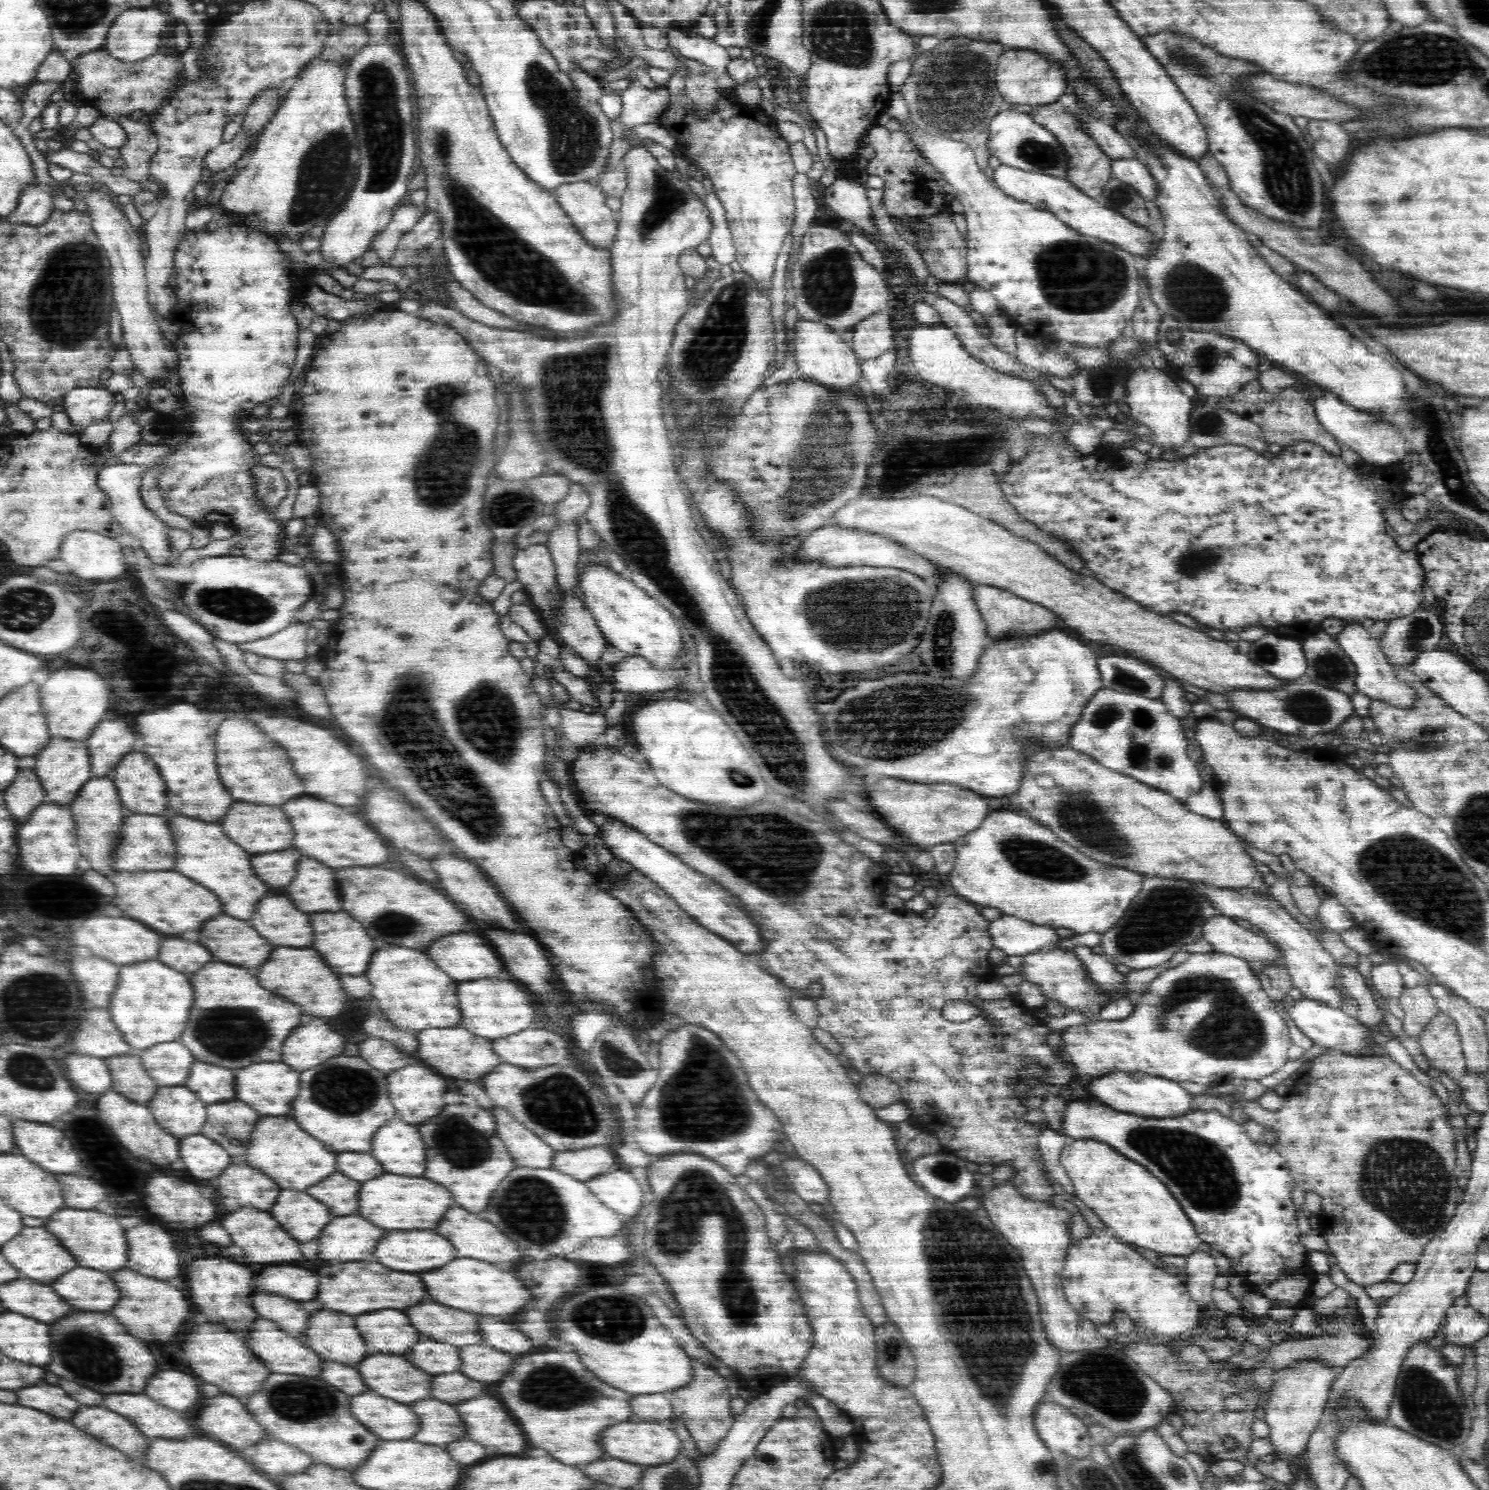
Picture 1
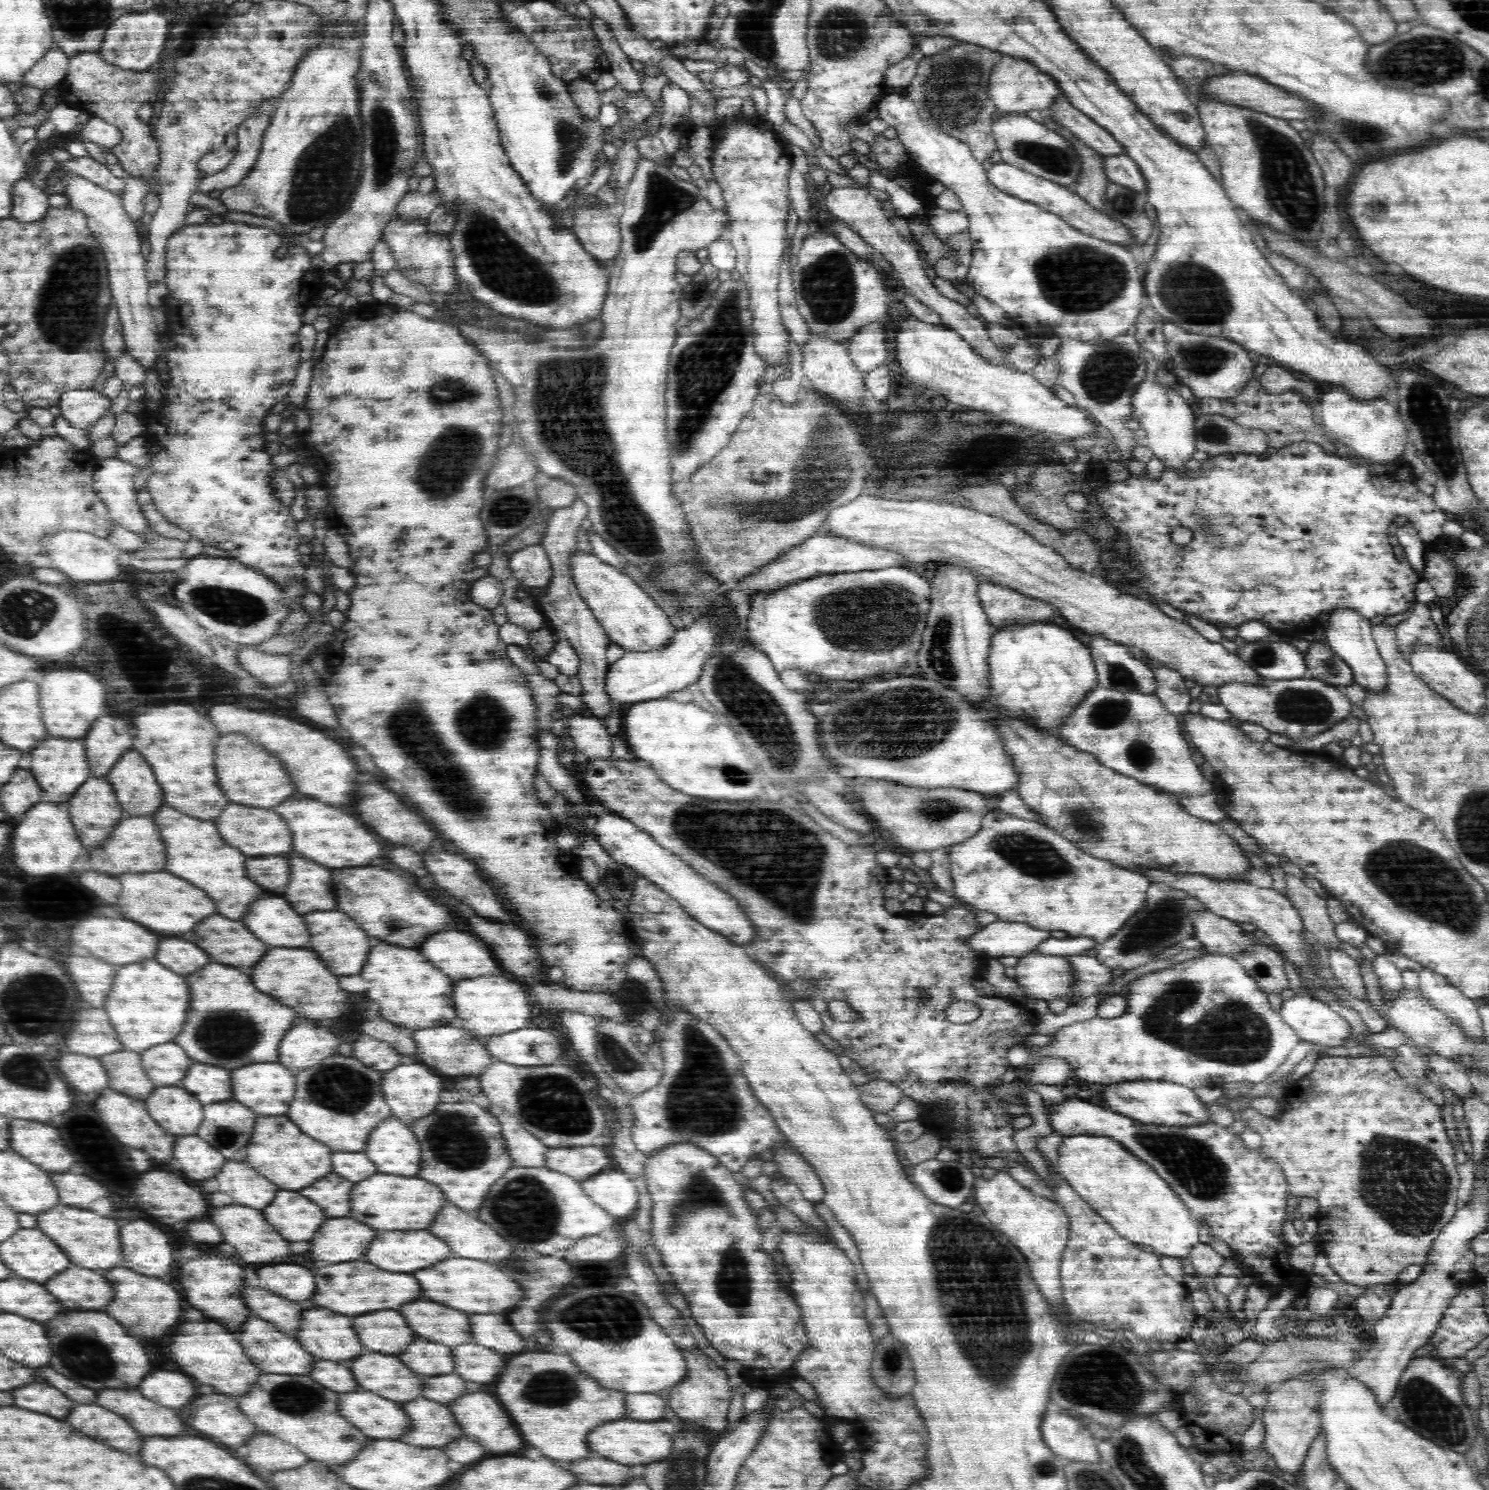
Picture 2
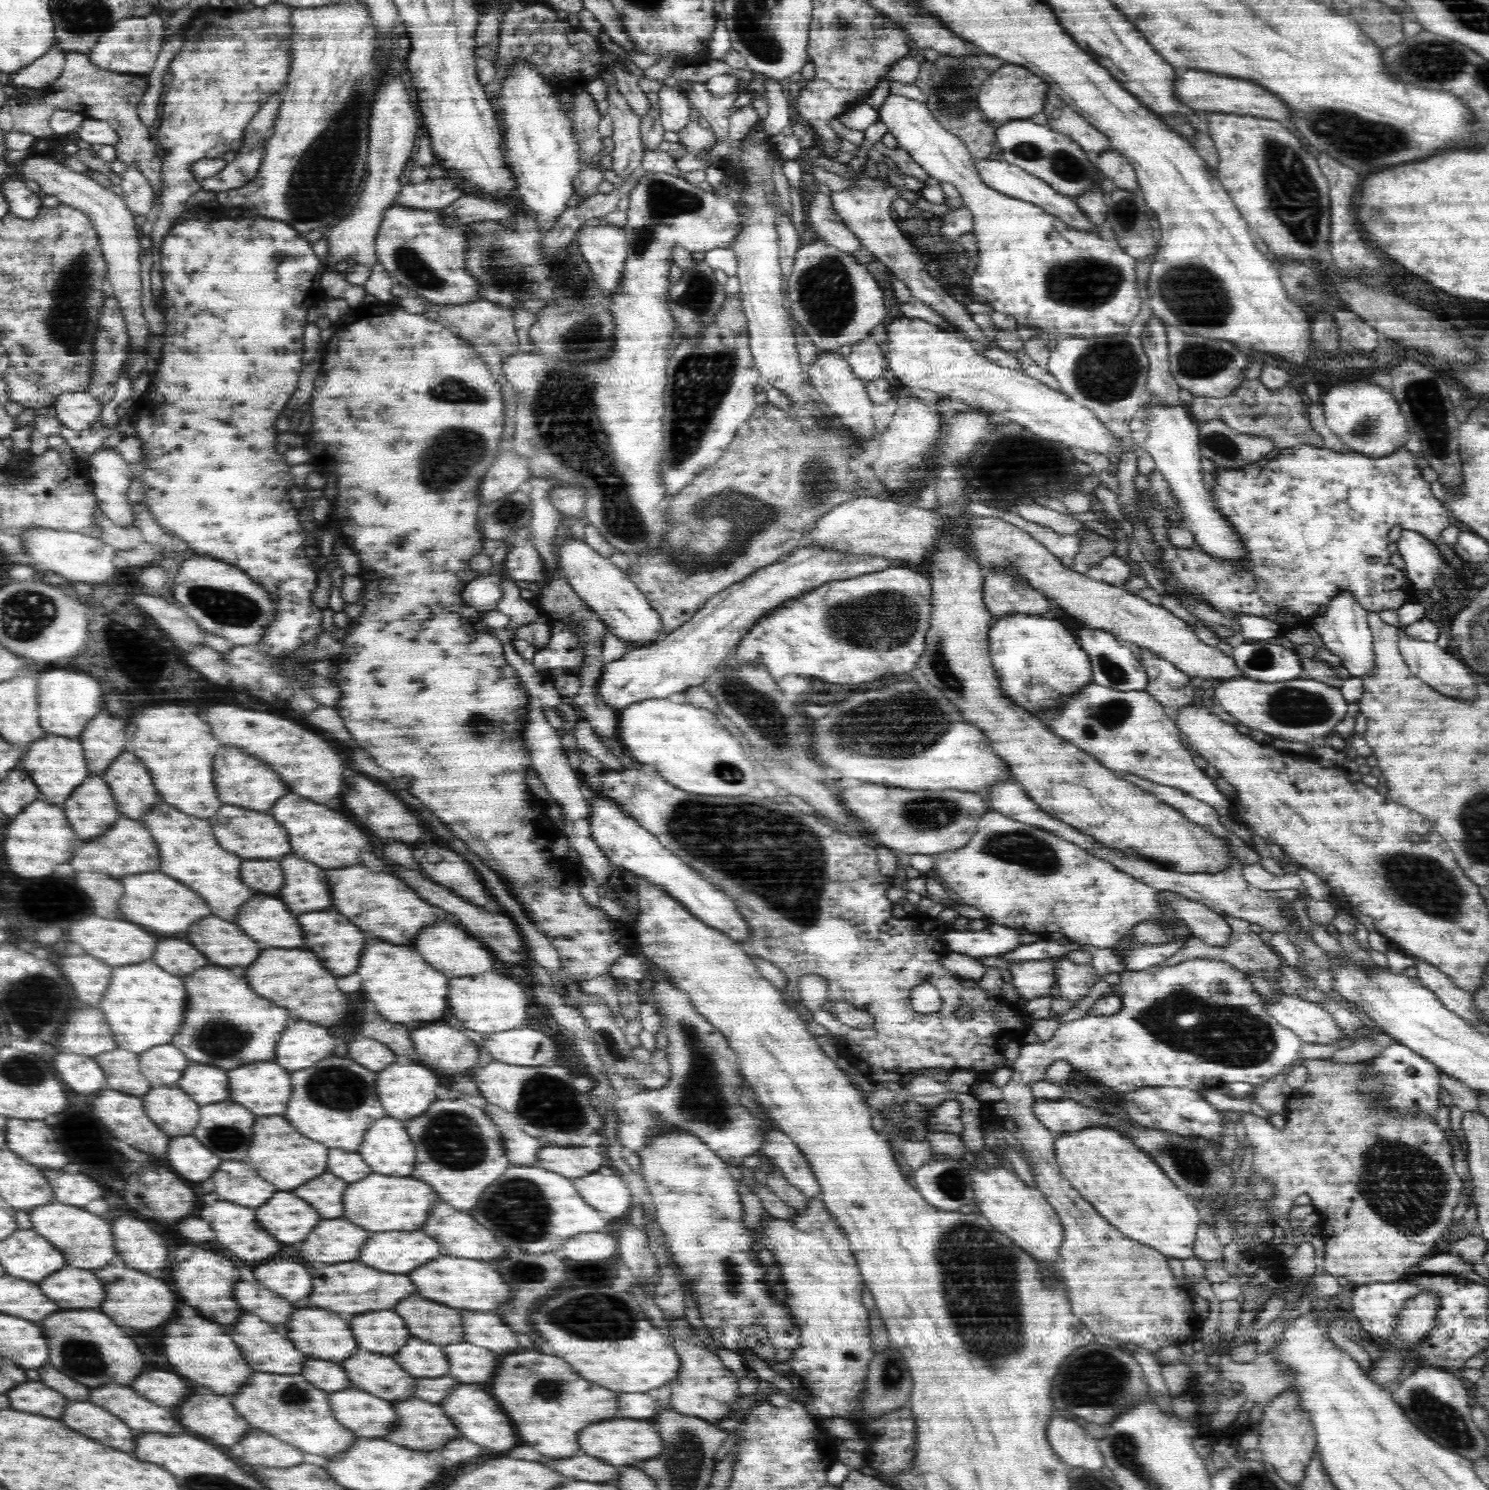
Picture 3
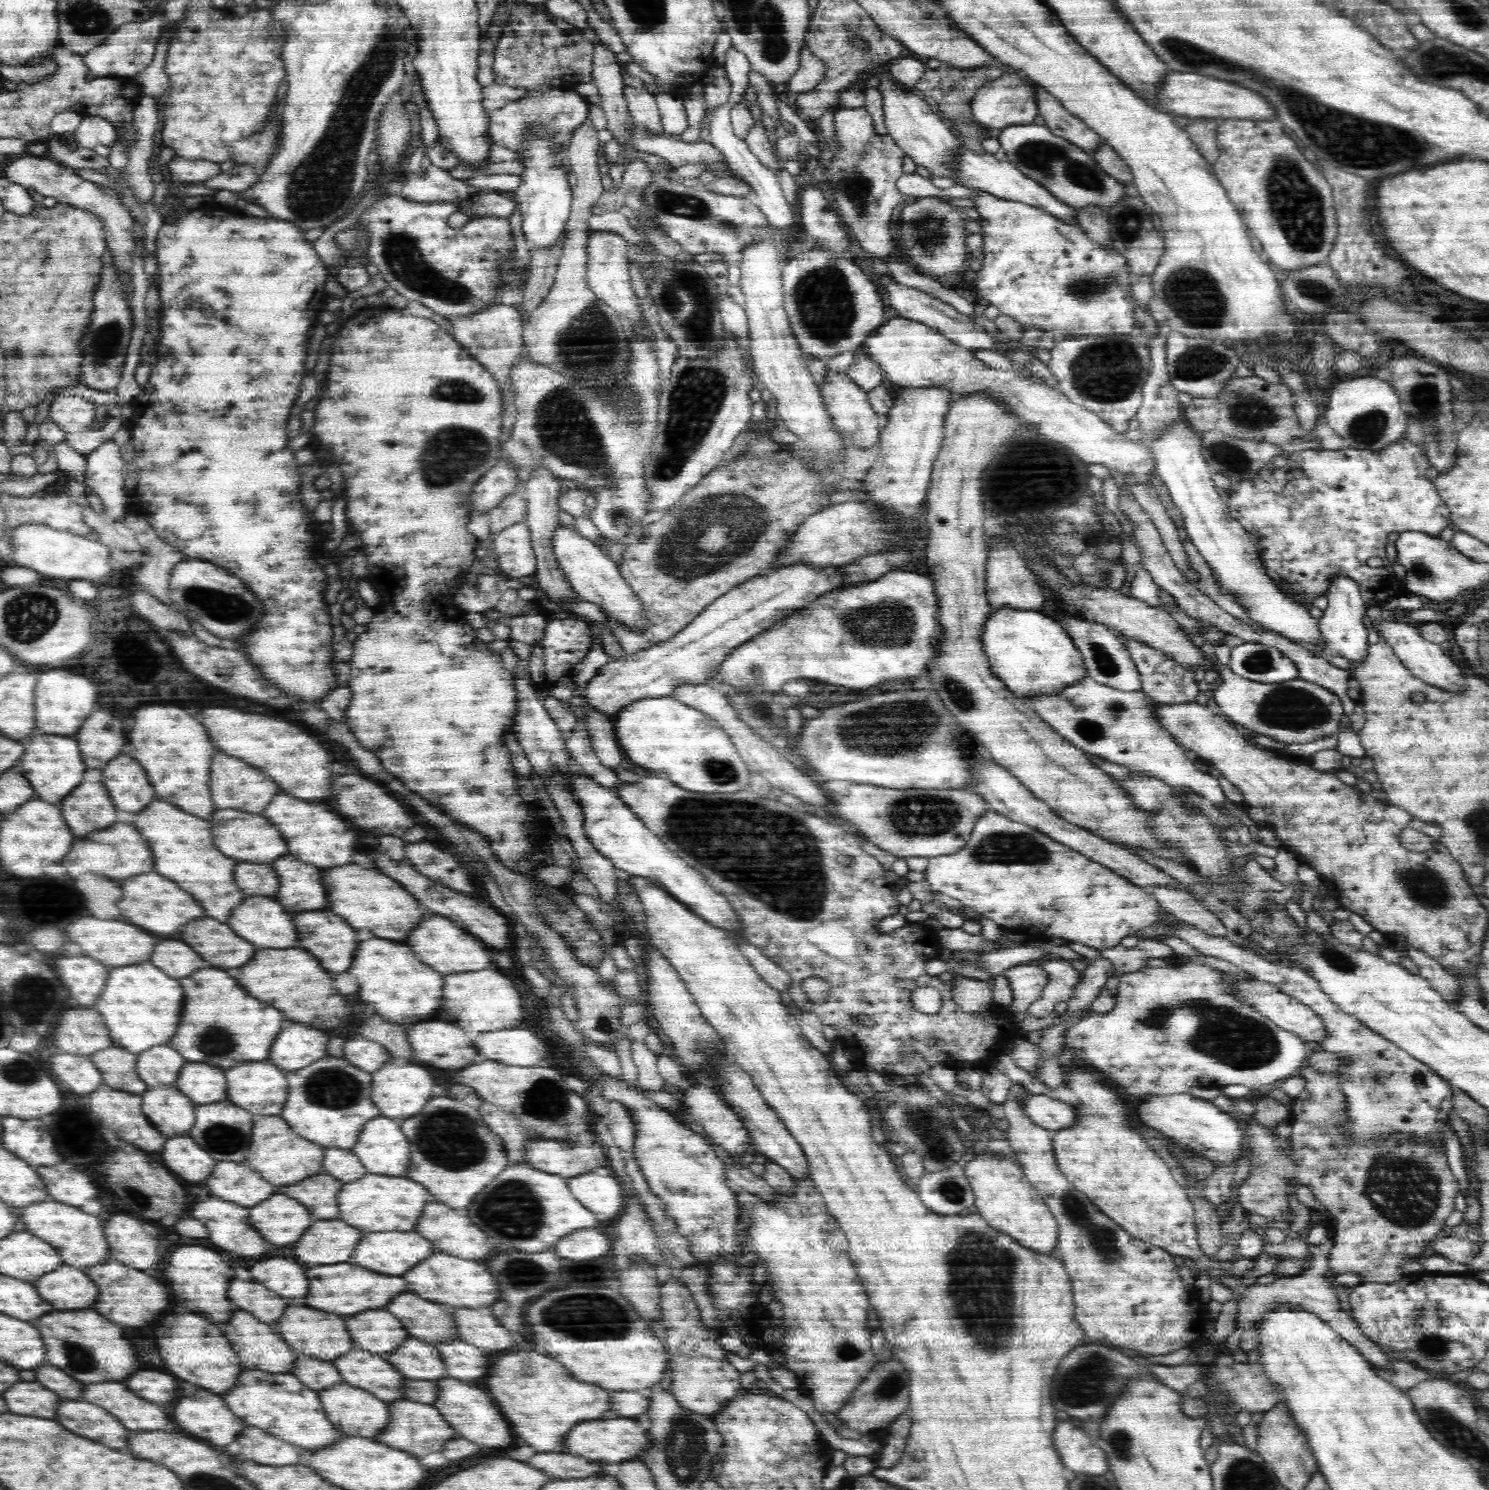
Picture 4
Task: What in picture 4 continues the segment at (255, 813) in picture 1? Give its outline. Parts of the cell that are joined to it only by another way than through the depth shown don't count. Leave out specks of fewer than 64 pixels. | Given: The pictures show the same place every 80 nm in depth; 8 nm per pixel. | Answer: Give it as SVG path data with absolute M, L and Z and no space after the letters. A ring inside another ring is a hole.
M226 808L226 810L216 810L211 820L212 822L209 823L212 824L214 844L218 844L218 848L222 848L226 856L234 856L240 862L250 860L256 864L264 864L288 852L286 842L282 840L282 834L278 832L278 828L258 814L248 814L248 812L240 812L234 808Z

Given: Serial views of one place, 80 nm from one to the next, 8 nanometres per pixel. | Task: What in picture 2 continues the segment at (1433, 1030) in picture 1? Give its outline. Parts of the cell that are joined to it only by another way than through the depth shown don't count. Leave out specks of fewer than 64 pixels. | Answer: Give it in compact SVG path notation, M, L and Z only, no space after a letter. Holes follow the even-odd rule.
M1426 1053L1428 1055L1429 1066L1438 1076L1441 1084L1450 1088L1455 1096L1464 1101L1468 1096L1472 1096L1473 1088L1470 1084L1468 1072L1459 1060L1448 1060L1443 1056Z

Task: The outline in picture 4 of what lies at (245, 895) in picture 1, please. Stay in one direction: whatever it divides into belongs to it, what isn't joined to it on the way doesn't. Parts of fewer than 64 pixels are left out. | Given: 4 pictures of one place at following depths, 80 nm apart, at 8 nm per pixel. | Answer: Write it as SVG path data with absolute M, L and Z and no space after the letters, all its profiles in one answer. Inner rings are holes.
M156 800L146 808L146 812L138 812L132 824L138 824L142 832L146 832L146 840L154 844L154 870L162 876L170 876L170 880L178 880L186 892L194 892L202 906L206 908L206 916L214 916L216 920L228 920L232 908L238 906L244 896L234 884L234 858L226 858L222 852L214 848L209 822L198 816L190 816L180 808L174 808L162 800Z

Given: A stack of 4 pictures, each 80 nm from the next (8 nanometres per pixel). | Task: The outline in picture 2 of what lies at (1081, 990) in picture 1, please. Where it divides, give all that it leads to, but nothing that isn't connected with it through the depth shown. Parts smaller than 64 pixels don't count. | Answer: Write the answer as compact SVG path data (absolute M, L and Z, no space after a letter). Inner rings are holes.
M1030 952L1013 967L1016 981L1024 987L1027 999L1066 999L1068 1004L1078 1003L1074 997L1077 970L1067 956L1044 956Z

